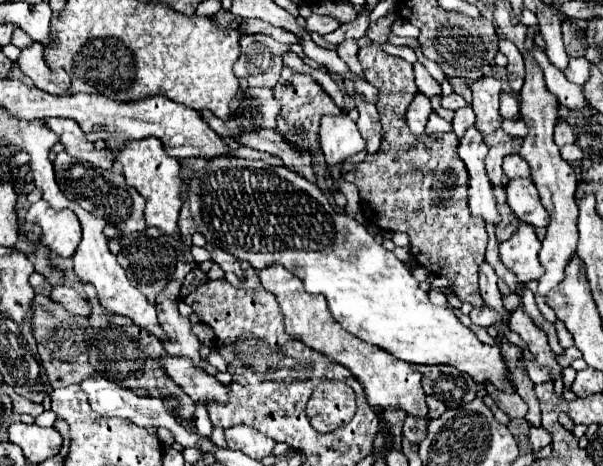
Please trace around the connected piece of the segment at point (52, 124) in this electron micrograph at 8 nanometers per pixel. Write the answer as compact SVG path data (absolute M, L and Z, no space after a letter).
M46 118L44 122L50 130L54 130L54 134L58 134L60 144L64 146L64 150L72 158L84 160L84 162L98 166L98 168L114 168L114 156L108 154L106 150L100 150L100 154L96 154L96 148L92 146L92 142L86 140L82 128L74 120L70 120L70 118Z

